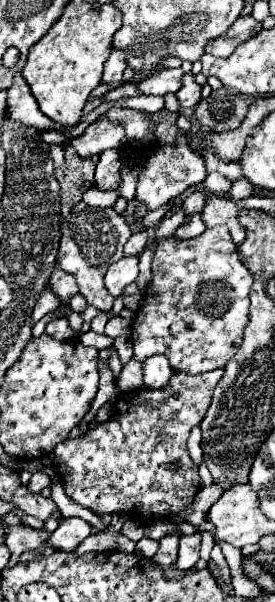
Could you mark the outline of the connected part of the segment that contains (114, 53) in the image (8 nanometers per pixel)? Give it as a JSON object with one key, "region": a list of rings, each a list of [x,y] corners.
{"region":[[[112,48],[110,50],[110,56],[104,64],[104,76],[102,76],[102,82],[106,84],[112,84],[112,86],[118,86],[122,82],[122,72],[126,68],[126,54],[124,50],[120,48]]]}

